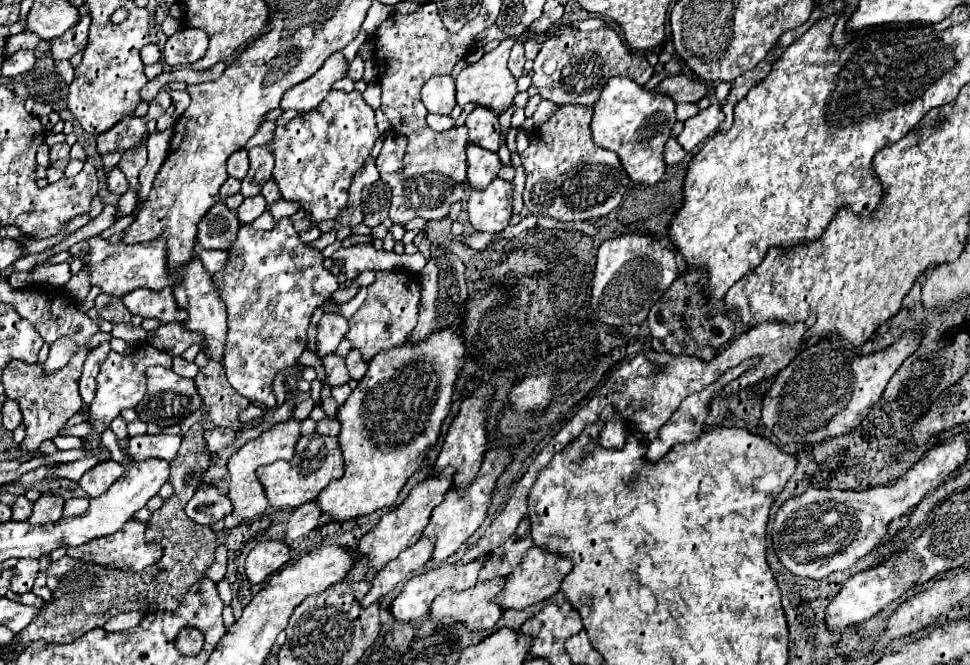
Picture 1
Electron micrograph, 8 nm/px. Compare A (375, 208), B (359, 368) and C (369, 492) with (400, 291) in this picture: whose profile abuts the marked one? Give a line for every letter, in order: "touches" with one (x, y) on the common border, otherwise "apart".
A: apart
B: touches (361, 354)
C: touches (386, 349)

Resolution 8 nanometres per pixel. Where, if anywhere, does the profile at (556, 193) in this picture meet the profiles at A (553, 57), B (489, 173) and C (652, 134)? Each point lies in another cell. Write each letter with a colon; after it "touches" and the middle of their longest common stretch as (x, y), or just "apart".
A: touches (576, 105)
B: apart
C: touches (607, 148)

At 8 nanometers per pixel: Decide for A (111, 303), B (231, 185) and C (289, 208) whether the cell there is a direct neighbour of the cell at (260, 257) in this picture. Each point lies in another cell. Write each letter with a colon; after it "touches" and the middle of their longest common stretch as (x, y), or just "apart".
A: apart
B: apart
C: touches (283, 216)

